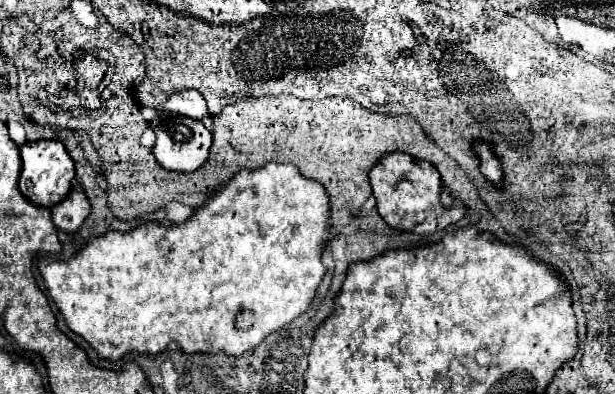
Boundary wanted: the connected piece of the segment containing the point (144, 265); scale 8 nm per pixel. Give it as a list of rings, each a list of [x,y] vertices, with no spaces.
[[[267,163],[265,167],[259,167],[255,171],[241,169],[235,177],[231,177],[223,185],[217,185],[215,191],[205,199],[205,203],[201,207],[197,207],[195,213],[181,225],[161,225],[161,223],[149,221],[145,225],[135,227],[133,231],[125,231],[125,233],[109,231],[105,235],[91,237],[87,241],[87,245],[67,261],[55,261],[55,259],[41,257],[39,273],[43,277],[43,285],[47,287],[57,309],[61,311],[67,327],[73,333],[81,335],[99,353],[101,359],[119,361],[127,353],[141,353],[141,355],[157,357],[169,347],[171,341],[177,343],[177,347],[187,355],[223,351],[225,355],[239,357],[239,355],[251,351],[253,347],[257,347],[267,335],[271,335],[271,333],[279,331],[281,327],[285,327],[287,323],[291,323],[297,315],[301,315],[311,305],[317,285],[321,283],[321,279],[327,271],[325,265],[321,263],[321,253],[327,245],[325,231],[329,229],[329,209],[327,207],[329,207],[329,195],[323,191],[323,185],[319,185],[317,181],[305,179],[299,173],[299,169],[295,169],[295,165],[291,165],[291,163],[285,163],[285,165]]]

